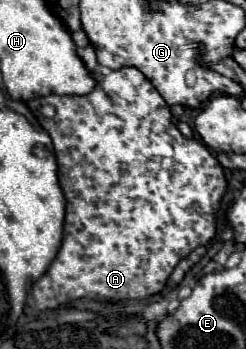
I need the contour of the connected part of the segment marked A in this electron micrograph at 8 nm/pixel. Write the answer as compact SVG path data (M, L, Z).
M127 66L127 68L115 70L107 76L93 72L93 76L97 80L97 86L87 96L57 96L57 94L51 94L47 98L37 98L37 100L27 102L29 110L33 112L33 116L41 124L41 128L47 130L47 134L53 140L53 150L55 150L55 156L57 156L59 184L61 184L61 190L63 190L63 196L65 196L65 202L67 202L65 224L63 224L63 240L61 240L61 246L57 250L57 256L49 264L47 272L33 284L29 298L27 298L27 304L37 308L37 310L59 310L61 306L65 306L65 304L69 304L71 300L77 300L77 298L119 302L119 300L139 300L139 298L153 296L153 294L163 290L163 286L167 284L167 278L171 276L171 272L173 272L173 268L177 266L179 260L187 258L187 254L191 254L191 250L195 250L197 246L209 244L217 236L217 216L221 212L221 202L223 202L223 196L227 192L227 180L225 180L223 168L219 166L217 158L213 158L213 154L209 152L209 148L201 140L185 138L177 130L177 126L171 122L169 106L159 96L159 92L153 88L153 84L137 68Z

